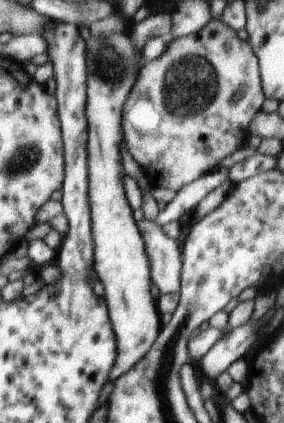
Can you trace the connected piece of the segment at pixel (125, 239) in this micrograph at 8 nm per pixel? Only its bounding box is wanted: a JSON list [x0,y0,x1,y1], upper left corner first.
[87,31,161,381]

